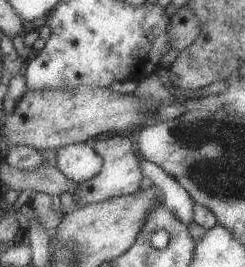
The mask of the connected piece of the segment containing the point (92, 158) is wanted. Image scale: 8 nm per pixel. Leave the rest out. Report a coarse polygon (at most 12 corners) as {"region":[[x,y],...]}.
{"region":[[86,142],[57,151],[57,167],[78,185],[104,163]]}

